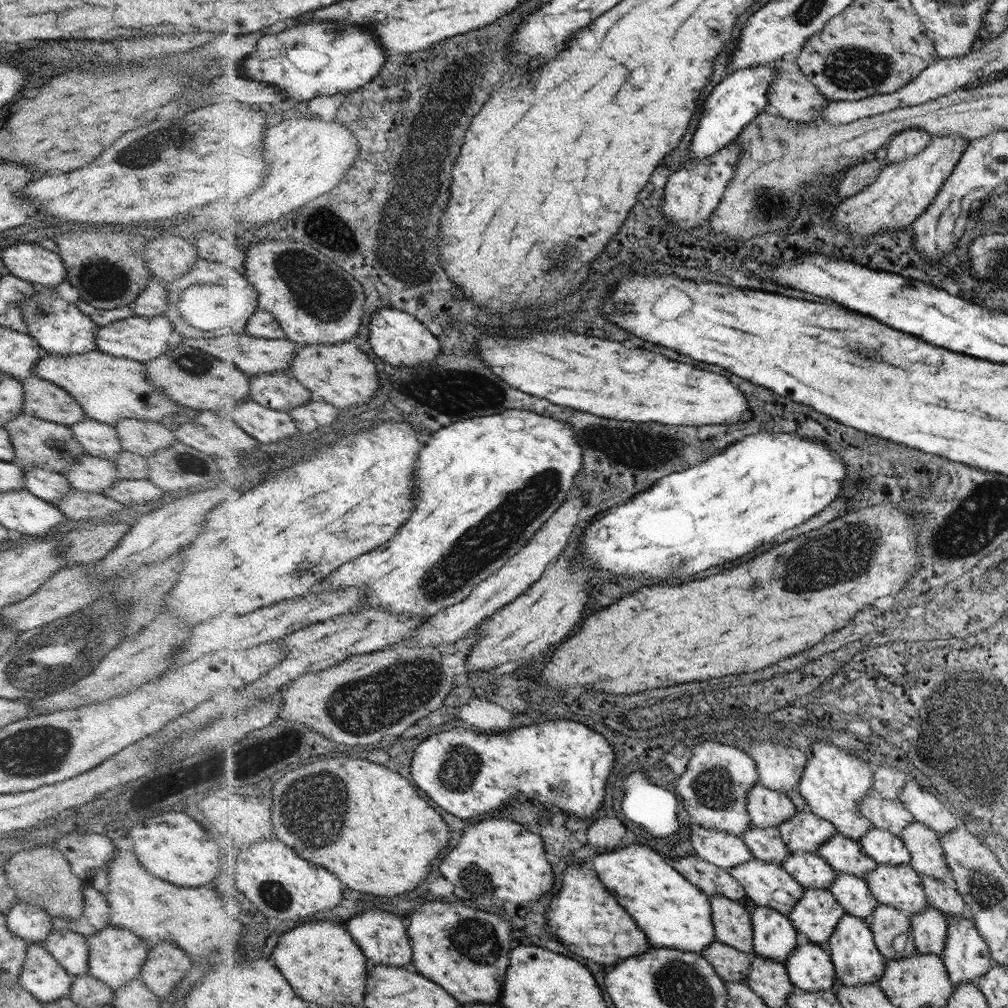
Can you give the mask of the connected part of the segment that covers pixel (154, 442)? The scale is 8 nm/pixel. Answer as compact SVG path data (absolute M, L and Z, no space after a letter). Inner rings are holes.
M123 418L112 424L120 437L123 450L149 456L177 441L175 434L162 422Z

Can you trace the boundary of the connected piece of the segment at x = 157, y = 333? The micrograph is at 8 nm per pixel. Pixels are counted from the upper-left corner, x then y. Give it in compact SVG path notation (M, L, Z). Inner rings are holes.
M134 314L130 318L118 318L106 326L100 326L96 337L97 348L106 354L130 358L144 363L162 356L165 352L180 346L183 336L164 314L147 318Z

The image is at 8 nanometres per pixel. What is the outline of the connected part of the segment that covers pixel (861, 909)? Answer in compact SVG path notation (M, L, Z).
M837 872L834 884L829 891L834 898L843 906L847 914L855 915L864 921L870 920L874 909L879 903L872 891L868 888L864 878L858 878L853 874Z

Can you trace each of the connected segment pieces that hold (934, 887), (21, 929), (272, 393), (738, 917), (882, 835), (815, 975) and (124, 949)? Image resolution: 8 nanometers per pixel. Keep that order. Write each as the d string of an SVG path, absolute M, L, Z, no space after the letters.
M931 875L921 876L923 889L926 891L927 904L935 906L944 916L961 916L964 910L965 899L950 883L944 883Z
M18 899L6 916L7 927L12 931L12 934L27 942L44 944L51 933L52 916L41 906Z
M268 372L252 377L251 400L290 413L316 398L291 372Z
M724 895L710 897L715 940L727 943L736 950L752 954L754 950L754 923L751 915L735 899Z
M873 826L859 842L863 851L878 864L904 865L911 860L911 853L903 839L891 831Z
M801 940L784 965L799 990L831 992L834 986L835 965L825 946Z
M107 924L100 932L95 932L92 936L87 937L89 944L89 974L99 978L104 984L107 984L113 991L130 984L131 980L141 978L141 970L147 961L149 946L137 934L123 926L113 926Z

